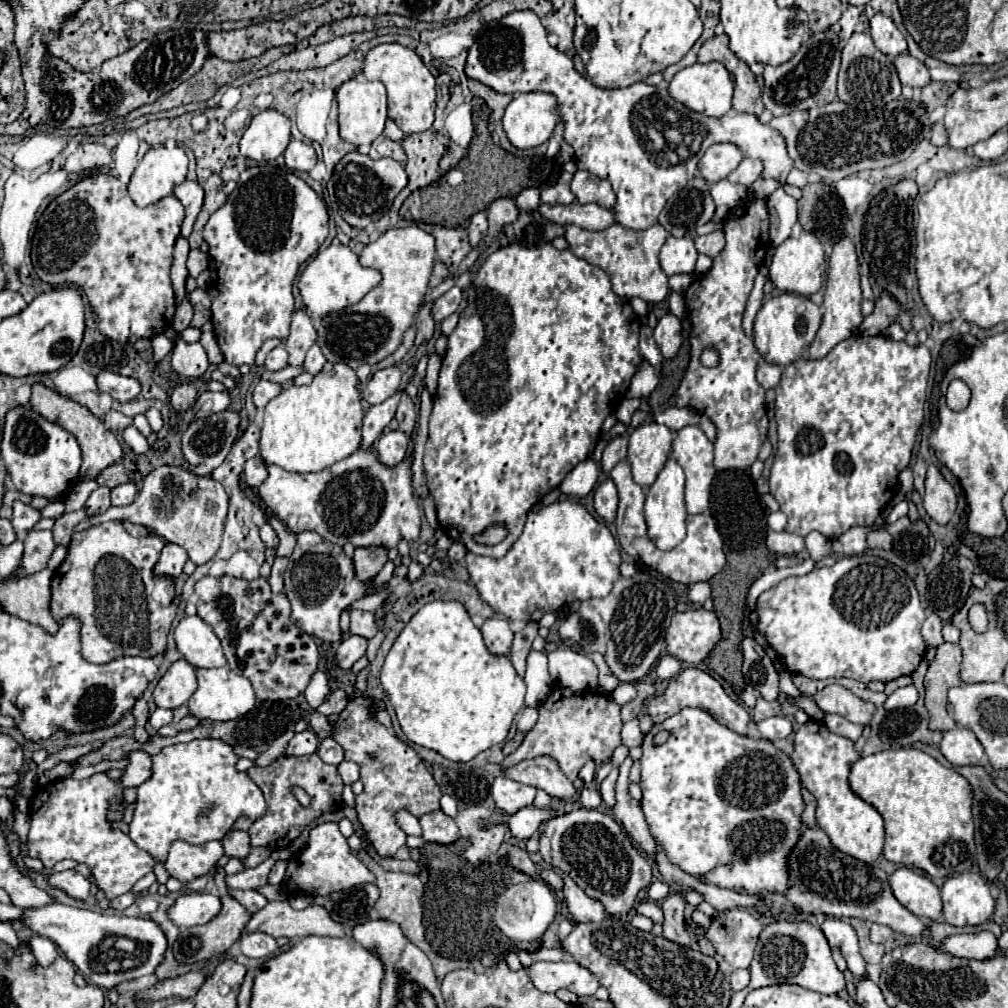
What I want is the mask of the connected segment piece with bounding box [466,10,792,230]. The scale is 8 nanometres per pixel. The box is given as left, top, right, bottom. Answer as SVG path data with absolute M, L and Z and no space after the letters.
M532 10L510 12L500 20L486 24L486 28L482 28L482 32L476 34L474 46L468 50L466 76L502 94L536 92L536 90L554 94L558 98L558 110L564 120L564 140L576 150L574 152L576 166L582 170L586 168L590 174L602 180L608 180L616 192L618 202L614 206L614 218L618 224L626 228L638 228L638 230L644 230L656 224L658 214L668 202L668 198L674 196L680 188L686 186L690 178L696 176L696 164L702 158L704 150L718 142L736 144L744 156L760 158L763 163L762 176L776 178L784 186L784 180L792 170L790 156L786 156L786 144L778 130L770 128L768 124L762 124L756 116L730 112L722 118L708 118L692 110L688 112L688 108L676 100L674 100L674 116L672 116L672 96L668 94L668 82L662 82L660 86L648 86L646 82L636 82L632 86L616 88L616 90L598 88L574 68L572 58L568 58L564 52L550 46L546 36L548 34L540 18Z

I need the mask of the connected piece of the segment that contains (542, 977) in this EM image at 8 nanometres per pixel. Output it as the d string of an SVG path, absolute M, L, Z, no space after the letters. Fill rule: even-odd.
M574 960L562 962L534 962L530 966L530 978L540 992L556 992L558 988L568 988L578 996L594 996L600 982L584 966Z

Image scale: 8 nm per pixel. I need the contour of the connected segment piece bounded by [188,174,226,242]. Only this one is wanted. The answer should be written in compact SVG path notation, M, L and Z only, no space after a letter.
M212 174L212 176L204 182L204 206L202 206L202 210L200 210L196 222L194 222L194 230L192 230L192 234L190 234L190 238L188 238L190 242L204 242L204 238L202 238L202 228L204 228L208 216L210 216L212 212L216 212L224 202L226 202L226 194L222 192L222 180L220 180L218 174Z

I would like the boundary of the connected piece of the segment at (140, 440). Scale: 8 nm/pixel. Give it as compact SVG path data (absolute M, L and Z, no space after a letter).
M128 426L122 436L124 436L124 442L126 442L136 454L144 454L144 452L150 448L148 442L146 442L146 438L136 430L136 426Z

